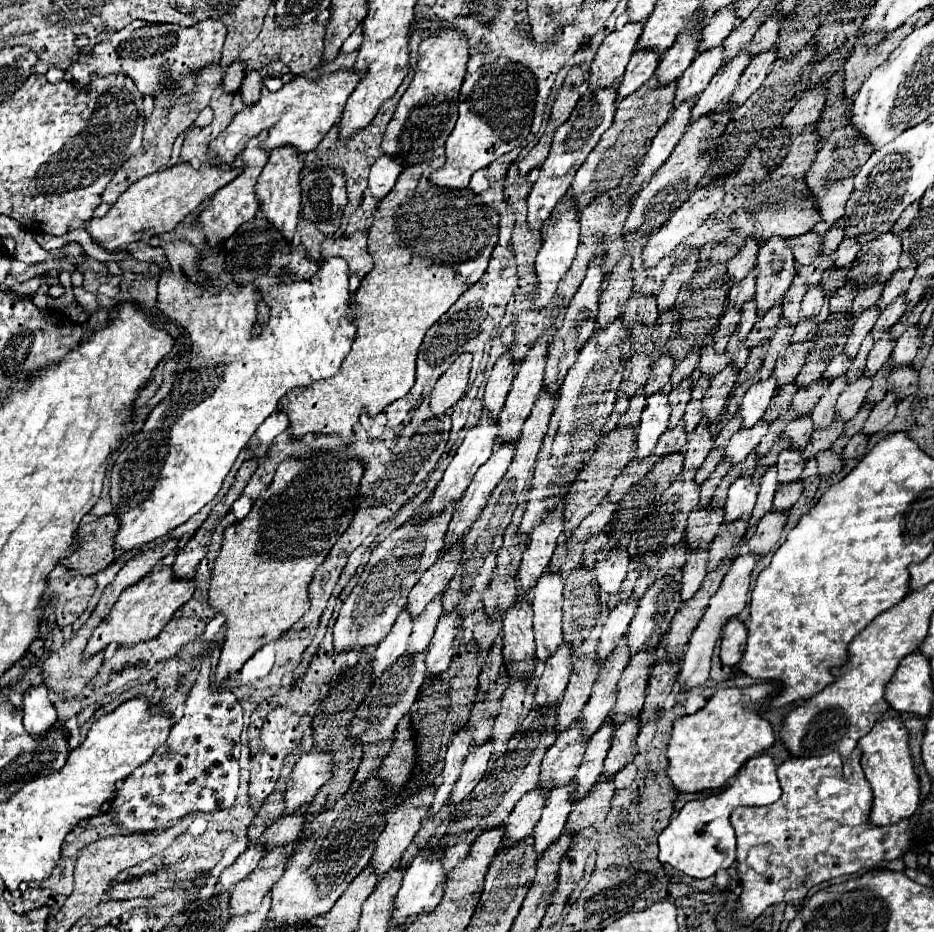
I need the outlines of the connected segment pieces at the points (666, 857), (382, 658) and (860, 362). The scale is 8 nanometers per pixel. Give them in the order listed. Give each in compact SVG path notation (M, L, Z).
M760 753L742 767L738 777L724 791L706 799L688 801L680 809L678 817L674 817L658 837L660 863L668 863L684 875L696 879L706 879L718 869L728 869L736 859L736 835L730 825L730 813L738 807L770 805L778 799L780 783L776 777L776 763L768 753Z
M404 611L398 615L392 631L384 637L384 641L376 647L374 651L374 661L372 661L372 679L378 679L392 663L398 661L398 657L404 655L408 637L412 631L412 619Z
M868 335L868 337L862 341L862 345L860 345L858 355L852 359L850 369L846 371L846 385L852 385L856 379L860 379L860 377L862 377L864 367L866 367L866 357L868 357L868 353L870 353L872 345L874 345L874 339Z

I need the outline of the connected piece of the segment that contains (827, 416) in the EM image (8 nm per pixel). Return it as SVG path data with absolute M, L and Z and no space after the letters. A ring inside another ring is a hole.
M838 377L838 379L834 379L830 383L826 393L820 397L818 405L810 413L814 429L824 429L824 427L828 427L832 423L832 419L834 419L834 405L836 405L836 399L842 393L842 389L844 389L844 377Z

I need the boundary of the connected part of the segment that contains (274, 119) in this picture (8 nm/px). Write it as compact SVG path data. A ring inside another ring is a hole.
M336 71L324 75L320 81L308 81L304 77L294 77L280 91L268 91L262 87L260 99L252 107L244 107L234 115L230 125L208 145L208 155L218 159L218 147L224 147L224 165L232 165L238 153L244 151L246 143L262 131L268 131L268 137L262 141L262 149L270 153L276 147L294 147L298 153L310 153L330 131L330 127L340 119L346 99L356 89L360 75L354 71Z

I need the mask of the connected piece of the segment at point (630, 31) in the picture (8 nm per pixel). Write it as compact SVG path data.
M626 23L620 31L610 33L602 41L590 65L590 77L588 77L590 91L610 87L624 75L626 63L634 53L634 43L638 41L638 31L642 31L642 23Z

